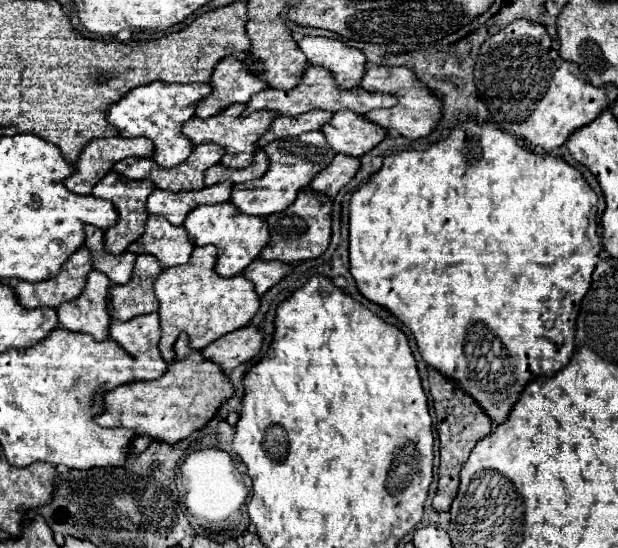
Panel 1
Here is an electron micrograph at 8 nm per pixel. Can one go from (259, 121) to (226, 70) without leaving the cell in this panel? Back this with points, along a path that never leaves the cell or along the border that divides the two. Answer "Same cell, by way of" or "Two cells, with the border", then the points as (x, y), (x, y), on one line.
Two cells, with the border (195, 117), (211, 118), (212, 116), (215, 116), (216, 114), (223, 112), (224, 110), (226, 110), (226, 108), (233, 106), (234, 104), (247, 104)

